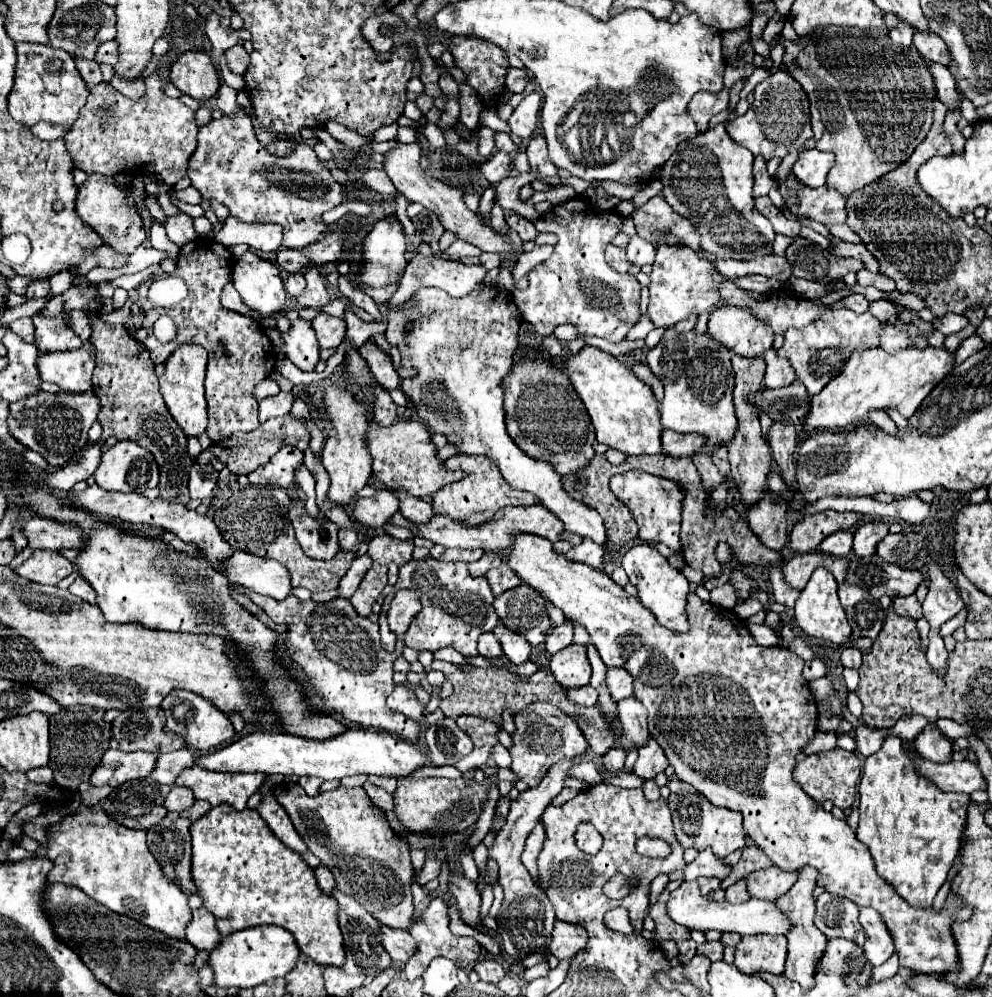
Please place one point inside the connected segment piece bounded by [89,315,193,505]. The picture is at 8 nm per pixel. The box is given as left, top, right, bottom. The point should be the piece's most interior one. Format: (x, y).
(131, 408)

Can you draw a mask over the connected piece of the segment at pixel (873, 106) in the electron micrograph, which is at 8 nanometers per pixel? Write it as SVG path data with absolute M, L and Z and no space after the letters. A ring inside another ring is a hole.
M831 27L831 31L815 31L807 37L799 37L797 43L785 37L779 39L785 47L785 71L801 83L803 91L809 97L811 125L817 139L817 149L835 153L835 165L829 171L827 185L835 187L841 195L847 197L851 191L863 189L875 179L881 179L887 171L907 161L915 147L927 137L933 123L933 101L937 99L937 89L927 61L913 45L895 45L889 35L877 35L875 31L863 31L857 27Z

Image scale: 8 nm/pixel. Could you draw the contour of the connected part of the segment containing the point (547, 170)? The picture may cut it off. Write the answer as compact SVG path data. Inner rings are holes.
M535 135L529 145L527 145L527 157L531 163L531 171L543 173L543 175L557 175L557 167L553 165L553 161L547 155L547 141L543 135Z

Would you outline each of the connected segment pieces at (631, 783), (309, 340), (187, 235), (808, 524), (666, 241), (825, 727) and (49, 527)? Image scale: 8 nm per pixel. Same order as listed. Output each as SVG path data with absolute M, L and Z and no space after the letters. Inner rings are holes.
M620 771L620 774L608 777L603 780L605 784L612 784L624 789L633 789L637 787L642 787L644 781L640 777L637 777L634 773L628 773Z
M305 319L291 321L289 331L283 333L281 351L301 371L313 371L315 365L319 363L319 345L311 321Z
M179 213L179 215L173 215L167 219L167 225L165 225L165 231L167 231L167 237L183 247L185 243L189 243L191 239L195 239L195 231L193 231L193 223L191 223L191 217L185 215L185 213Z
M823 511L823 513L815 513L815 515L805 515L793 529L789 535L789 547L795 553L811 553L819 547L819 543L837 531L847 531L851 529L855 523L859 523L863 519L861 513L839 513L839 511Z
M657 195L649 199L645 205L641 205L633 215L631 215L637 235L643 239L651 239L655 233L663 233L659 241L653 241L655 245L685 245L693 249L701 259L715 261L717 257L703 251L699 245L699 233L691 225L691 221L683 219L677 215L665 201L663 195Z
M820 714L818 718L817 729L823 732L836 732L838 730L840 721L840 716L828 717L826 715Z
M31 517L23 523L21 527L23 535L29 541L29 547L33 551L37 549L53 549L57 551L59 547L63 549L79 549L85 539L83 539L83 531L79 531L79 527L75 525L61 525L55 523L51 519L41 519L41 517Z

